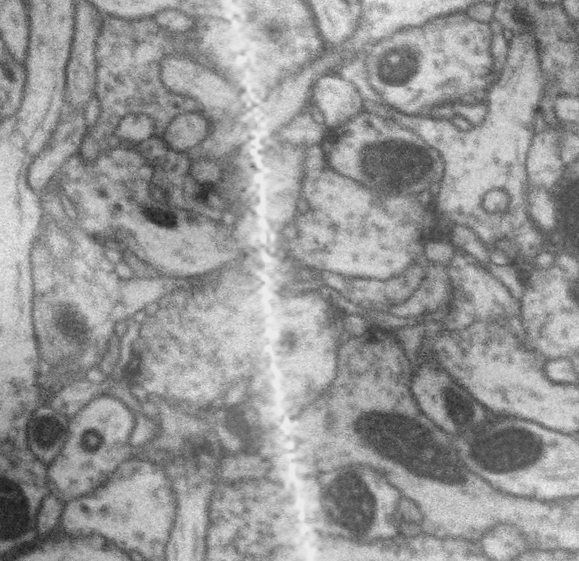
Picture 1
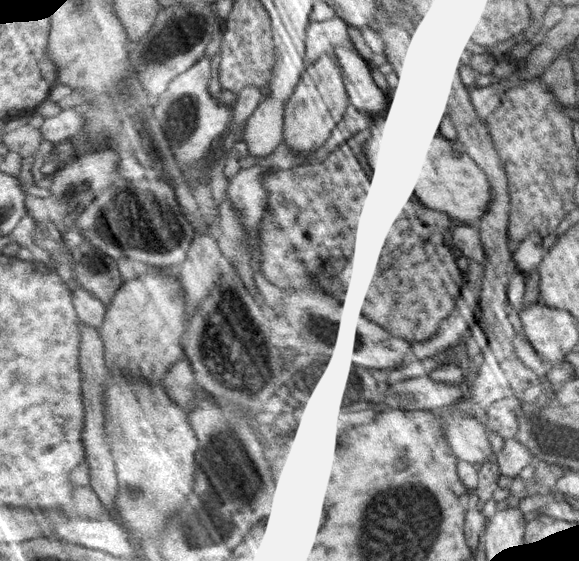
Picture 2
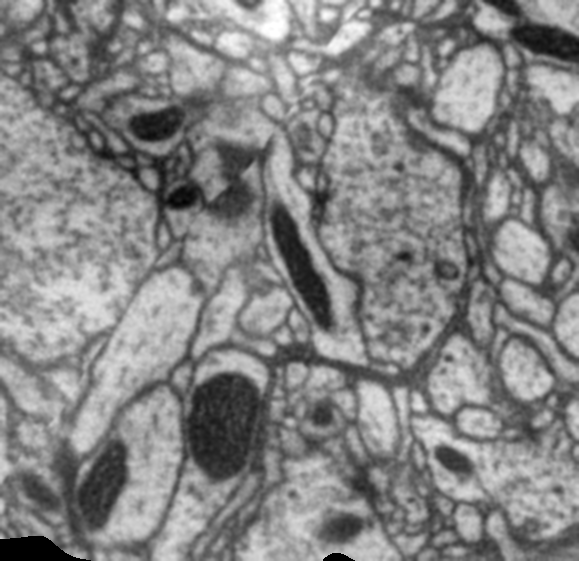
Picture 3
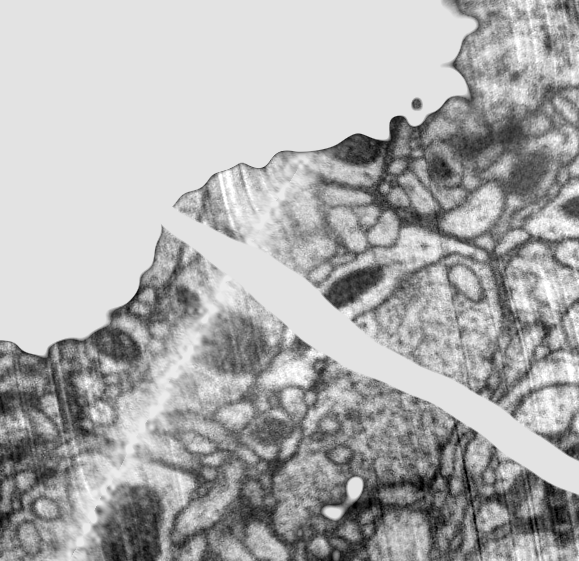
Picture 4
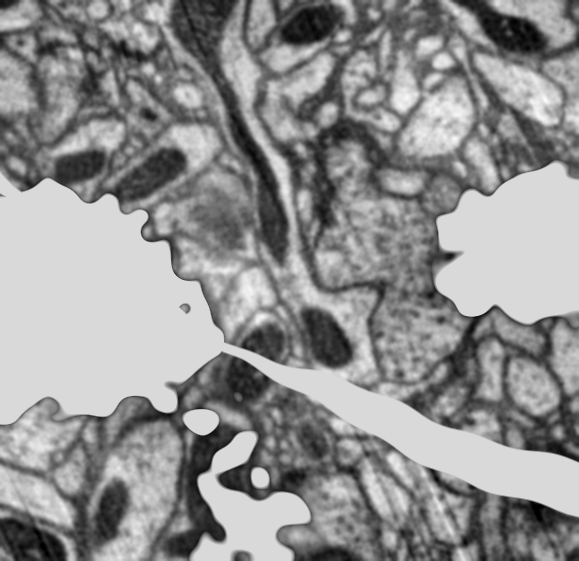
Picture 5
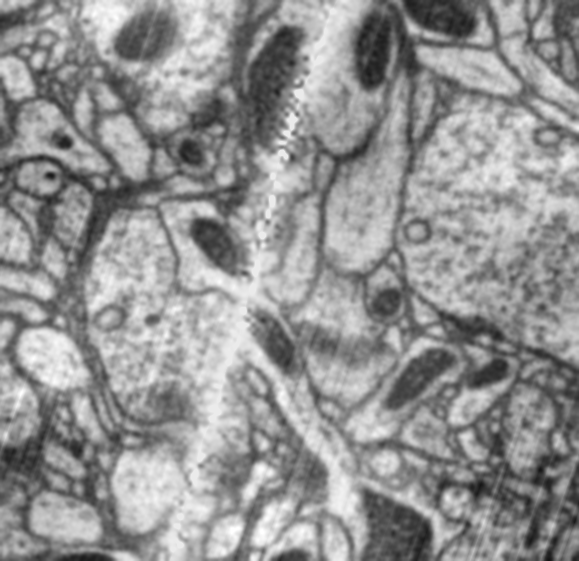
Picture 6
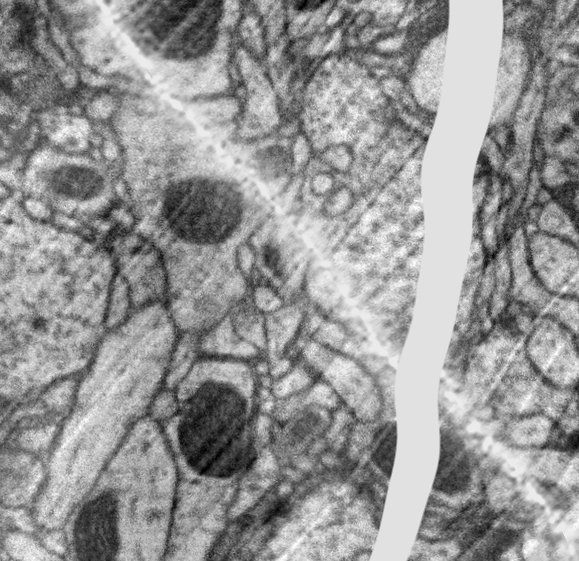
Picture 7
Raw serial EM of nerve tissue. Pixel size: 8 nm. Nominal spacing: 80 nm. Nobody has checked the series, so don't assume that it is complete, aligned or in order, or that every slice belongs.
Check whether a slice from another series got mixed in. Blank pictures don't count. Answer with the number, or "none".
1

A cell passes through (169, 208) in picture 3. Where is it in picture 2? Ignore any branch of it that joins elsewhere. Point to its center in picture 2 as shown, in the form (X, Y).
(98, 274)

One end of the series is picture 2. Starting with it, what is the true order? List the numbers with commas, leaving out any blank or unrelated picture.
2, 5, 6, 3, 4, 7

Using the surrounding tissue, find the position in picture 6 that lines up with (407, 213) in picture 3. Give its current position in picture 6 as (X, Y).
(162, 362)

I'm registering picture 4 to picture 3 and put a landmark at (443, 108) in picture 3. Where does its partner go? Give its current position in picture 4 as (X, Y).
(385, 515)

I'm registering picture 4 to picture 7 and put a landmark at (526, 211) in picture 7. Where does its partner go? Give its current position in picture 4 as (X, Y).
(483, 469)

